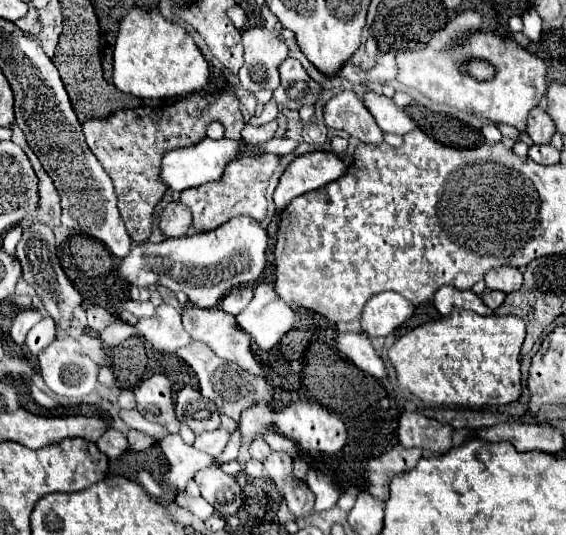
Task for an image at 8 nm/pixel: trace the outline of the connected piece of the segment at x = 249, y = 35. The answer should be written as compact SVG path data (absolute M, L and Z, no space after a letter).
M267 28L243 32L245 64L239 70L241 86L249 92L275 90L279 86L279 64L287 58L287 46Z

